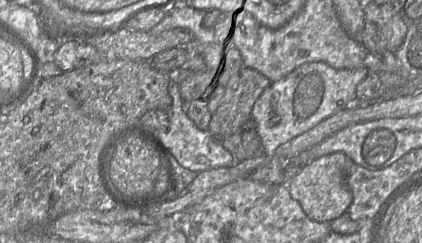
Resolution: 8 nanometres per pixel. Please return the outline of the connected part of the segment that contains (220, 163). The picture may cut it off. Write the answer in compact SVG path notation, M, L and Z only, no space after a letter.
M169 79L168 94L171 98L171 104L168 112L169 126L166 130L156 131L163 145L168 149L178 163L197 173L212 169L231 167L237 162L235 157L222 144L221 140L216 139L209 130L198 128L195 123L186 114L186 104L183 102L179 85Z

